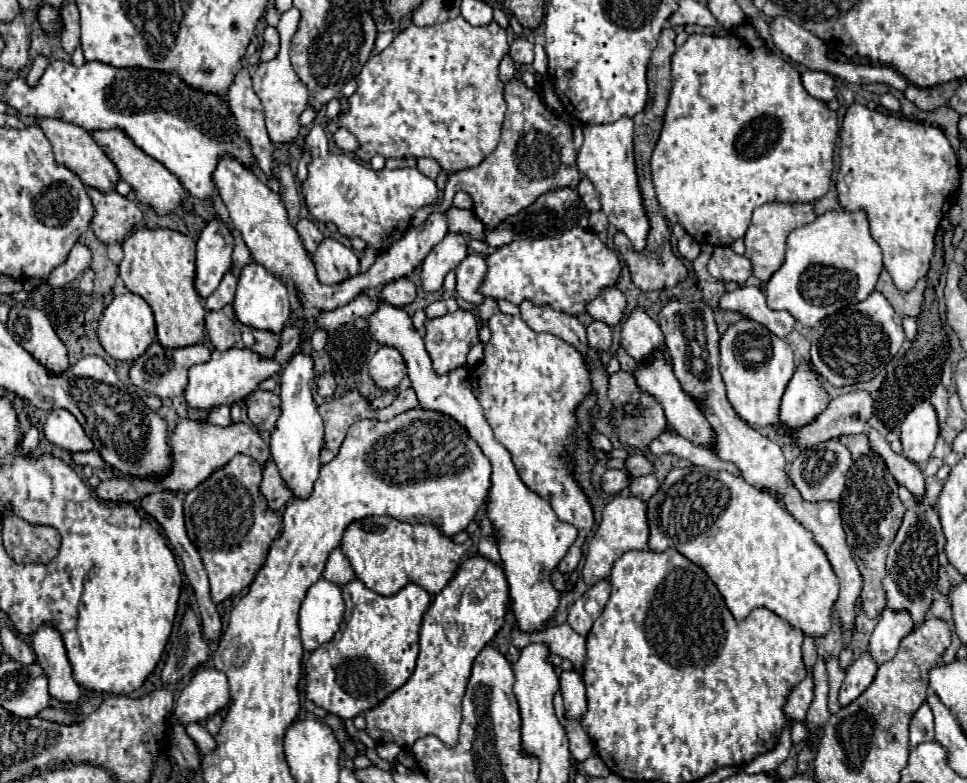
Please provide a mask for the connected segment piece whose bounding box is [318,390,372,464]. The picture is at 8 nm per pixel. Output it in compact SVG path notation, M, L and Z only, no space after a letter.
M350 390L340 398L330 398L324 404L318 406L318 412L324 420L324 428L326 428L326 436L324 436L324 446L320 452L320 462L326 464L330 460L336 458L348 428L362 420L368 418L372 414L370 404L362 398L360 392Z

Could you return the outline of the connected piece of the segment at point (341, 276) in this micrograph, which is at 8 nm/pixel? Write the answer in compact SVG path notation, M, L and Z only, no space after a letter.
M324 238L312 256L318 280L322 284L338 284L358 274L360 262L356 254L334 238Z

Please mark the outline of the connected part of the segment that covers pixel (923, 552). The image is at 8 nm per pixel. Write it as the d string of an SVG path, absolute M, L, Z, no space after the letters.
M912 502L904 514L904 522L890 544L888 560L886 560L886 578L884 578L884 590L886 590L886 608L892 608L894 612L908 612L914 620L914 628L920 628L926 620L926 612L932 608L932 592L936 588L938 578L938 556L944 550L944 534L940 528L938 512L936 508L928 506L926 502Z

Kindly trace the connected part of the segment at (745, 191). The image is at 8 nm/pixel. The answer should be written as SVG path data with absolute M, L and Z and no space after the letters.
M748 22L732 30L726 38L718 36L704 36L704 34L692 34L680 46L674 56L672 56L672 92L670 92L670 102L666 108L664 116L664 126L658 138L658 144L652 152L650 160L650 174L652 174L652 184L658 196L658 204L662 208L662 214L670 224L680 224L686 234L690 234L698 244L714 244L714 246L730 246L732 242L740 240L744 232L748 230L750 218L754 208L768 204L768 202L784 202L784 204L794 204L794 202L816 202L822 196L826 196L830 182L832 182L832 172L834 172L834 146L836 146L836 134L838 134L838 116L836 112L828 110L826 102L820 102L812 98L802 82L800 82L800 72L784 60L778 52L772 52L766 48L764 40L758 36L756 28Z

